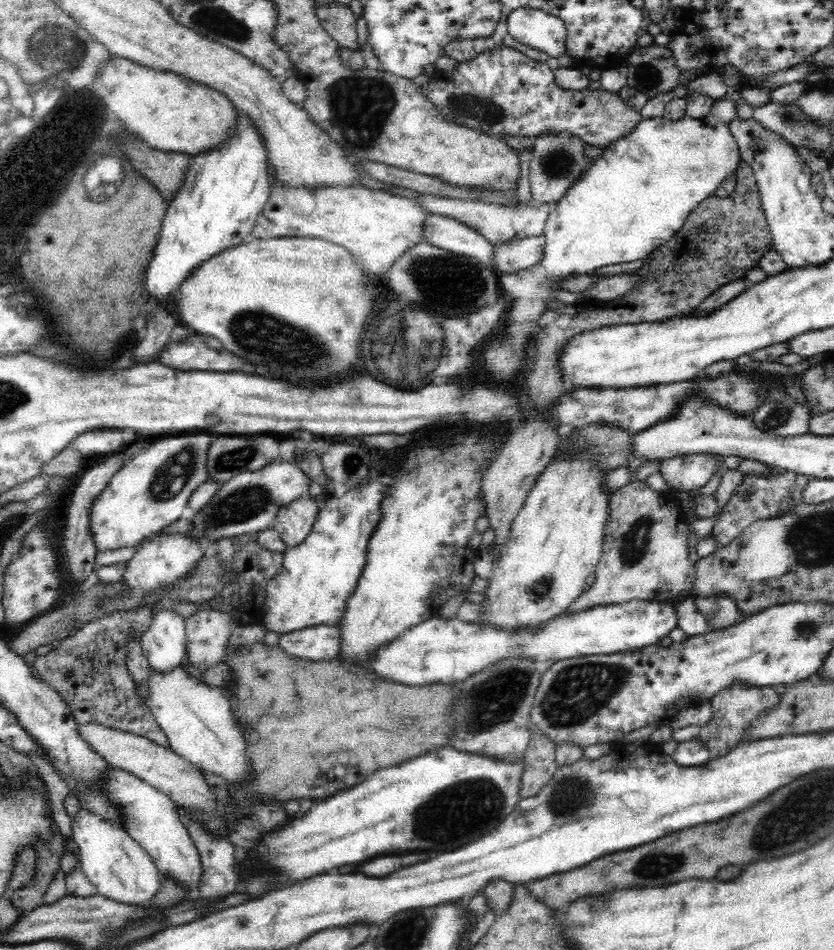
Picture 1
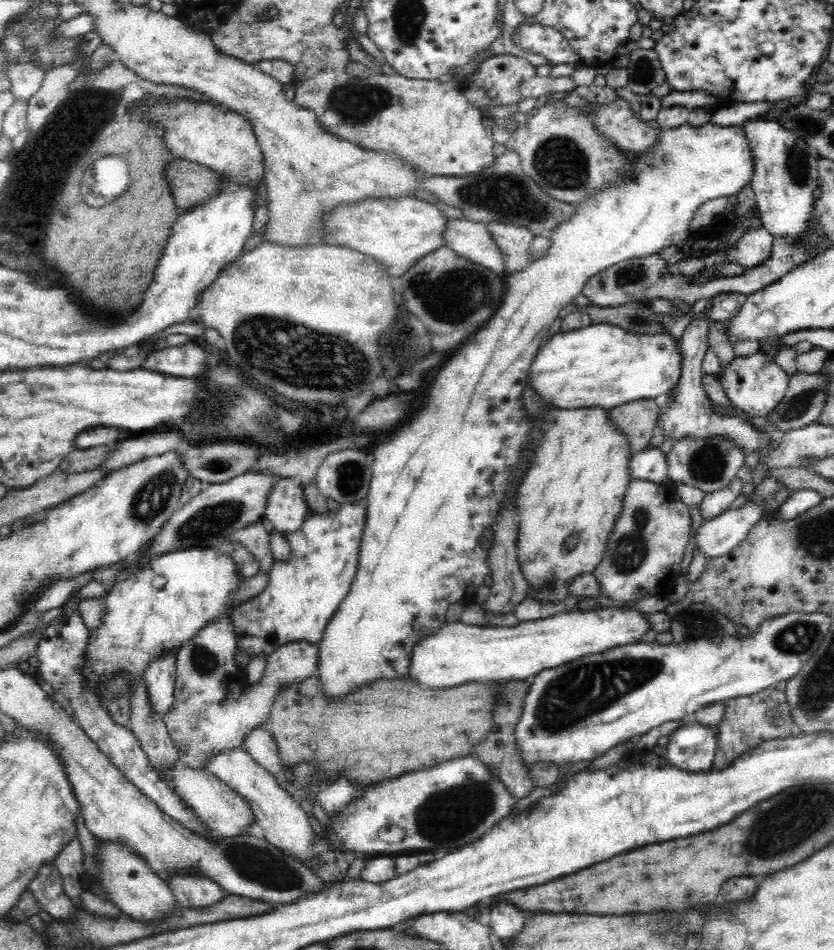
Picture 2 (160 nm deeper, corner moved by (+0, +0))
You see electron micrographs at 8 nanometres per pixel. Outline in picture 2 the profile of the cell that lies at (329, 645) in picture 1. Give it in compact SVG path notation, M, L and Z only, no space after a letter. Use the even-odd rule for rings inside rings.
M222 617L219 621L204 627L192 642L184 645L176 656L176 676L173 705L166 716L163 716L166 731L172 739L172 745L178 749L180 763L198 771L207 768L207 762L218 753L230 749L244 748L245 738L251 730L262 729L267 718L271 715L276 697L290 685L310 678L316 673L316 654L318 646L306 641L288 643L272 651L267 656L262 678L254 684L245 679L236 682L236 637L232 631L230 617Z

